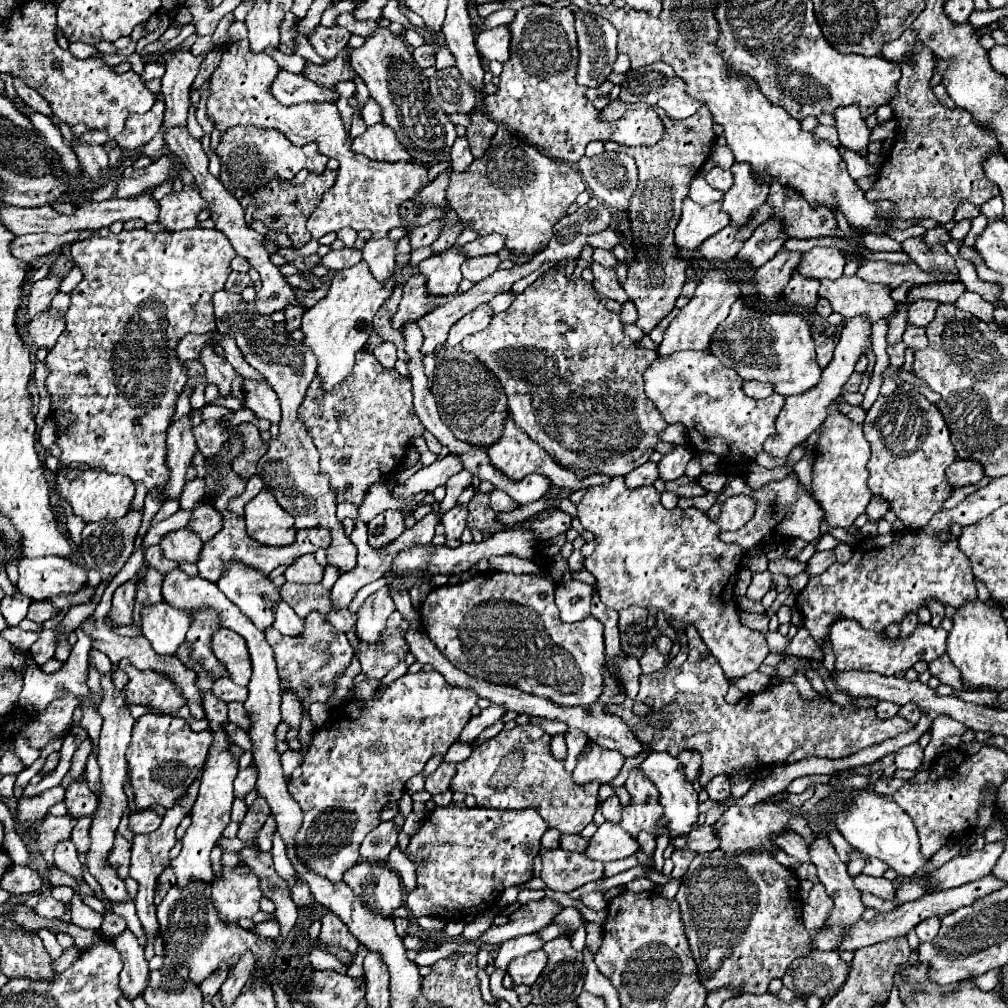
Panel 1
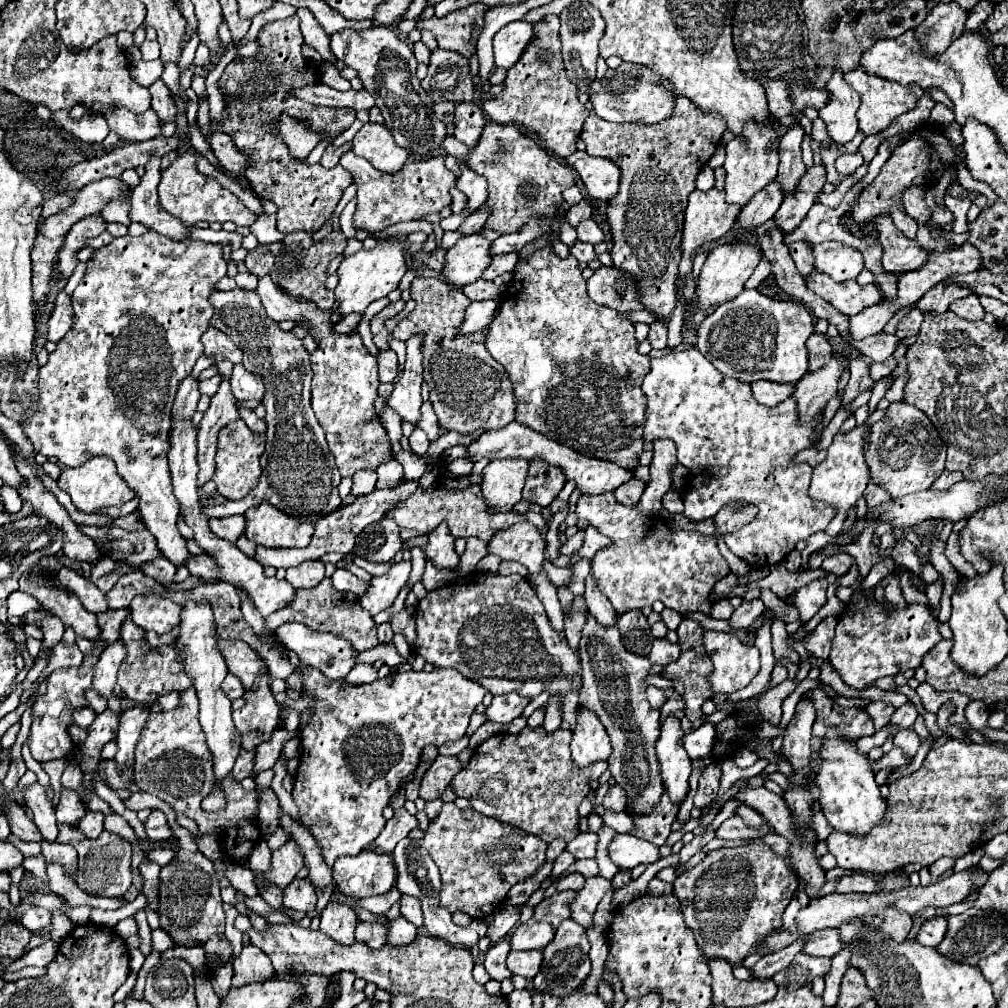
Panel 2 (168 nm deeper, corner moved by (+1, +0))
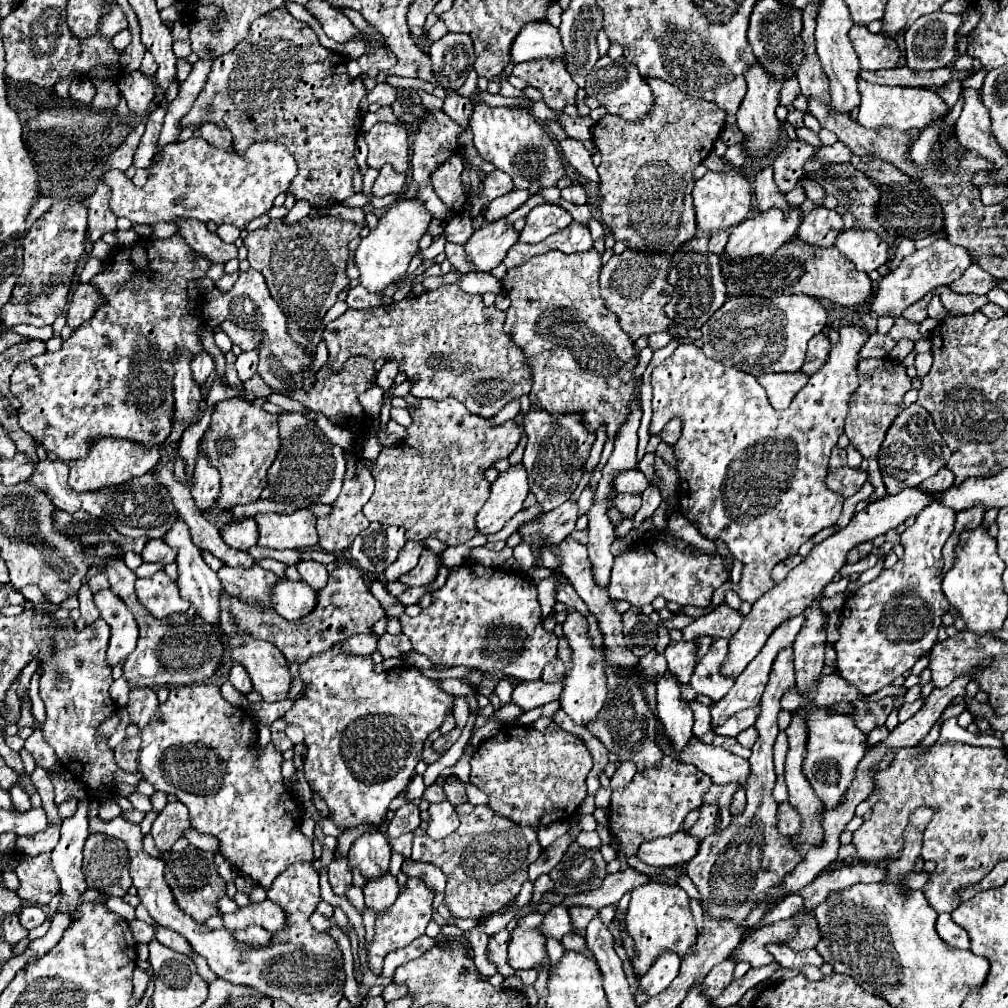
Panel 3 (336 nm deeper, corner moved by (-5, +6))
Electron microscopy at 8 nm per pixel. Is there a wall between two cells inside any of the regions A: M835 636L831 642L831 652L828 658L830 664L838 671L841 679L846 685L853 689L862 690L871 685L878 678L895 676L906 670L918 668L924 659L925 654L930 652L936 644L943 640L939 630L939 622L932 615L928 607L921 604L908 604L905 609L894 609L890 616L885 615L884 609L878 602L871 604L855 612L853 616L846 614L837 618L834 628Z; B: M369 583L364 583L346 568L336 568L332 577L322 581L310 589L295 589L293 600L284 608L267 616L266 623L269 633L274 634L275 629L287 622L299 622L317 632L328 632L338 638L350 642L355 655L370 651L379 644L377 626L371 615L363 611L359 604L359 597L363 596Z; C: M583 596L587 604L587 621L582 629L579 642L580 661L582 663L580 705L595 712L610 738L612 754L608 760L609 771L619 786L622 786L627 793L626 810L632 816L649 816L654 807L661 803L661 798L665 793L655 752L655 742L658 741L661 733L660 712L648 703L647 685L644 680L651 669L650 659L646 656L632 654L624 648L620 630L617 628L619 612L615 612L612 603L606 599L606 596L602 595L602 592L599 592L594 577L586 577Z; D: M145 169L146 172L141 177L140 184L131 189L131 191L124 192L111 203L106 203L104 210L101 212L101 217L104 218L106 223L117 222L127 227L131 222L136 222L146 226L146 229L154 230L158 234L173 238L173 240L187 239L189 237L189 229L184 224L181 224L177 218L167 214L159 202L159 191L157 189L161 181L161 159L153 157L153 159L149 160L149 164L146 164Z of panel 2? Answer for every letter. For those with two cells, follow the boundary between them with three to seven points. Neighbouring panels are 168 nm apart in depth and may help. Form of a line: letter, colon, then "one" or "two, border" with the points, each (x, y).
A: one
B: two, border (329, 579), (339, 591), (351, 592), (358, 597)
C: two, border (587, 615), (589, 614), (600, 625), (606, 627), (616, 626)
D: two, border (128, 192), (128, 217), (131, 221)

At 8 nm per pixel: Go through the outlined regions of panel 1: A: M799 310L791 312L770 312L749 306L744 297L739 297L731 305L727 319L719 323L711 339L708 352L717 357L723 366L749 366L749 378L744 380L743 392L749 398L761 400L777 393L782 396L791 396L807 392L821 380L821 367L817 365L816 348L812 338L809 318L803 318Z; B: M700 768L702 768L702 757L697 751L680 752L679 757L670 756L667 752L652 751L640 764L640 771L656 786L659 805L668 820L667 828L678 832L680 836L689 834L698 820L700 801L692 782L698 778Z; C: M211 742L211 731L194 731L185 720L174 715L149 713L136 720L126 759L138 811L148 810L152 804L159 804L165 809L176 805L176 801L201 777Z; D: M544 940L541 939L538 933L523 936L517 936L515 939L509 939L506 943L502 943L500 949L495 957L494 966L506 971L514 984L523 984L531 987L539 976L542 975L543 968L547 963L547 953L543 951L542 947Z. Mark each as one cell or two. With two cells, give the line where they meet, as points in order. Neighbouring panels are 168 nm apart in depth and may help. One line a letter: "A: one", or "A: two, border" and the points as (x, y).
A: two, border (750, 380), (768, 381), (775, 392)
B: two, border (678, 757), (683, 765), (683, 771), (691, 783)
C: one
D: two, border (541, 949), (515, 957), (506, 966), (506, 971)

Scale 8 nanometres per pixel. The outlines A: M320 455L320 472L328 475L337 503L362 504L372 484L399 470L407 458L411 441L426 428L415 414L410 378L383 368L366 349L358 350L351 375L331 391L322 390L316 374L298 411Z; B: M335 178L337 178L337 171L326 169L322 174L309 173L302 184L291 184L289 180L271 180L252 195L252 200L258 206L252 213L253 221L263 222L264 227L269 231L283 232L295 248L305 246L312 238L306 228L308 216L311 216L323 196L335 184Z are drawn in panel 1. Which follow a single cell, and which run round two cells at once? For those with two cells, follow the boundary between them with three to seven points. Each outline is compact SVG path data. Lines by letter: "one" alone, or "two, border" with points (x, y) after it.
A: one
B: one

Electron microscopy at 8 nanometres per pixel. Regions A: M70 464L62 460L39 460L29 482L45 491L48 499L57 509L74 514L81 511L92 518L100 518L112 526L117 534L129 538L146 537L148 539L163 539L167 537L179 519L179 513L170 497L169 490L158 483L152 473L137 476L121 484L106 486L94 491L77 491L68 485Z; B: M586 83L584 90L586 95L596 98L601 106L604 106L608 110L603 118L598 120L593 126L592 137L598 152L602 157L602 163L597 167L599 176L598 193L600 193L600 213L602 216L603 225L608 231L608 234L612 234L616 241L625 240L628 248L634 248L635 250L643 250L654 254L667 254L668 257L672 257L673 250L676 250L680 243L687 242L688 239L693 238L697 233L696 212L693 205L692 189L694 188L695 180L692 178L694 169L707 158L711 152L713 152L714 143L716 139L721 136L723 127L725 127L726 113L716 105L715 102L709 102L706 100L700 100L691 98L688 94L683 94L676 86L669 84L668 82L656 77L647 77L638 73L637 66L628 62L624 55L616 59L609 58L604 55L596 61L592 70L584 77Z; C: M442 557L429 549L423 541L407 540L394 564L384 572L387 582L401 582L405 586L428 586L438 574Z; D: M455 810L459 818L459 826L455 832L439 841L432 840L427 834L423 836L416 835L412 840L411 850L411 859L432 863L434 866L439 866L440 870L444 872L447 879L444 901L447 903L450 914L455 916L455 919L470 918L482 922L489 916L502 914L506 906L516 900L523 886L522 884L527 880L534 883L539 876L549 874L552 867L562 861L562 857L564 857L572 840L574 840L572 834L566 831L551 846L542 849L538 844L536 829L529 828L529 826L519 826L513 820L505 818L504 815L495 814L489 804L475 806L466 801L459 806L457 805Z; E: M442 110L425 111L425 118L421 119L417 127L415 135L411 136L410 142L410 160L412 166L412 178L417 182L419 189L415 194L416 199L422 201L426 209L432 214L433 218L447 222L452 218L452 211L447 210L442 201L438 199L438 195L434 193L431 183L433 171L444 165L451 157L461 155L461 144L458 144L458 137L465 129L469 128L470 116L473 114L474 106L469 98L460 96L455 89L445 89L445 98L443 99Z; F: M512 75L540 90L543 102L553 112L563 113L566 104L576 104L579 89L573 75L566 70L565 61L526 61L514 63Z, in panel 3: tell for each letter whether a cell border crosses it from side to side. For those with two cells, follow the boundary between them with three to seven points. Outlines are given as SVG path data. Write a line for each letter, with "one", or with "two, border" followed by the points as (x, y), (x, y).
A: one
B: two, border (645, 78), (651, 92), (652, 105), (642, 117), (633, 120), (608, 113)
C: two, border (428, 549), (419, 556), (415, 566), (402, 573), (397, 580)
D: two, border (543, 849), (526, 870), (529, 879)
E: two, border (442, 109), (453, 119), (465, 128)
F: one

